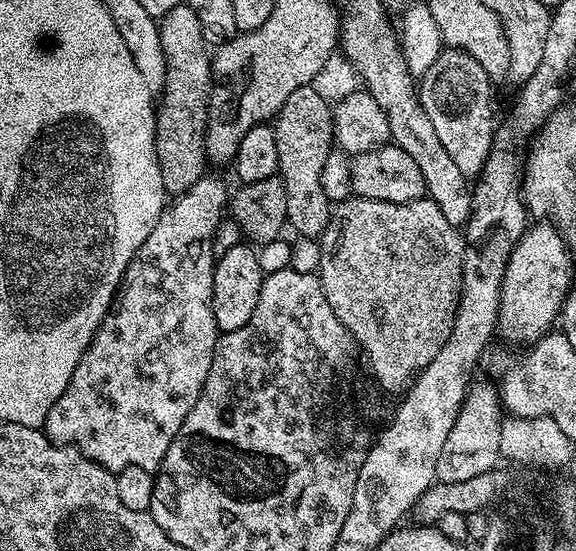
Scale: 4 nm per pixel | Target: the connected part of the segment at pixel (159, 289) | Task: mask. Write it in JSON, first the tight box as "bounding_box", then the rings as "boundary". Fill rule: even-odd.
{"bounding_box":[66,176,230,472],"boundary":[[[200,176],[188,191],[173,201],[176,202],[173,206],[171,203],[160,213],[158,224],[154,224],[150,236],[146,236],[142,248],[138,248],[138,252],[126,268],[122,279],[122,294],[125,294],[125,298],[119,299],[121,302],[120,307],[118,307],[119,302],[115,307],[115,310],[117,309],[116,315],[114,315],[114,310],[111,317],[101,322],[96,330],[96,335],[92,338],[92,343],[86,348],[86,352],[74,368],[76,382],[70,380],[70,384],[66,388],[67,394],[80,394],[80,402],[112,402],[112,434],[104,434],[104,430],[100,430],[100,434],[96,434],[96,430],[92,430],[92,438],[96,438],[96,442],[92,442],[92,438],[88,438],[88,453],[85,456],[113,472],[127,466],[141,466],[153,472],[159,471],[164,464],[164,457],[174,440],[174,436],[178,436],[178,428],[182,428],[182,420],[186,420],[190,408],[194,408],[194,404],[200,399],[200,393],[206,384],[206,376],[210,372],[210,364],[218,337],[214,312],[212,311],[212,272],[214,269],[212,237],[218,228],[220,219],[225,217],[226,207],[230,202],[230,190],[224,187],[222,179],[208,177]]]}

